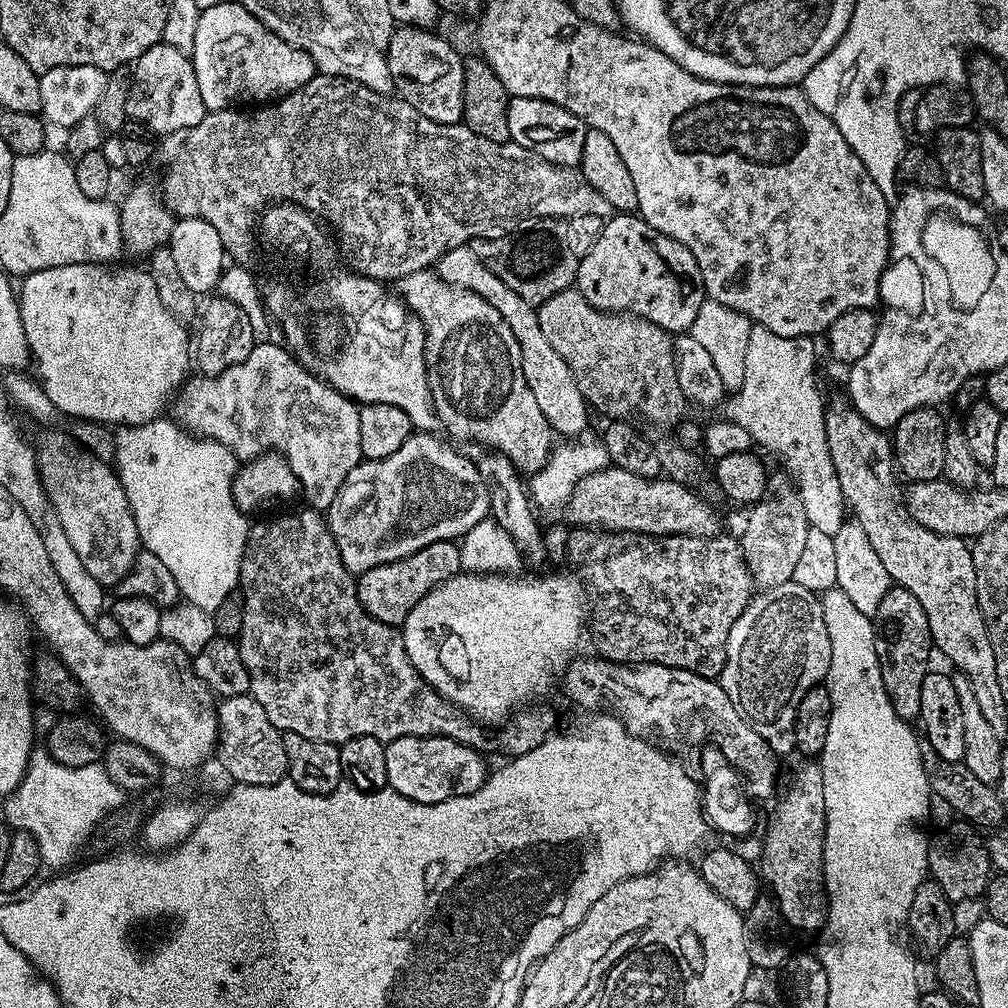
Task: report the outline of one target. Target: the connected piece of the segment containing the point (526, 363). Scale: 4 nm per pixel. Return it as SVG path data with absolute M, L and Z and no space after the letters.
M470 246L446 250L440 255L440 259L436 261L434 271L446 283L478 294L490 306L494 306L498 310L498 314L502 314L502 318L506 318L510 330L514 330L514 338L520 347L522 374L526 378L526 386L530 386L530 391L534 393L534 399L537 400L542 414L548 419L549 428L552 429L553 433L560 435L561 432L564 435L561 437L564 438L579 437L583 433L580 431L588 424L590 405L584 399L582 390L578 390L578 382L574 382L574 374L570 374L570 366L566 366L566 362L562 362L562 354L558 354L558 350L554 350L554 346L550 346L550 342L546 342L546 334L542 334L542 326L538 326L536 308L533 307L530 301L519 296L510 286L506 286L506 282L502 282L502 278L498 278L498 274L494 274L494 270L487 268L482 262L482 258L478 258L478 254L474 254L474 250Z

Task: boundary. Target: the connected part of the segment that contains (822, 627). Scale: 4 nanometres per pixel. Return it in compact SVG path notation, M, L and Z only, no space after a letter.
M794 583L782 585L774 585L773 588L763 589L759 594L753 595L752 599L742 610L740 617L734 622L734 626L730 626L730 638L726 642L726 662L722 674L718 678L718 683L726 690L726 698L730 698L730 702L734 706L734 710L738 710L738 714L745 722L751 726L755 733L760 734L769 749L776 754L782 754L787 748L790 748L790 729L796 721L796 711L798 710L798 702L802 702L802 698L810 691L811 688L817 687L827 677L828 667L830 666L830 638L826 630L826 622L822 618L822 610L817 593L812 593L811 587L803 588Z

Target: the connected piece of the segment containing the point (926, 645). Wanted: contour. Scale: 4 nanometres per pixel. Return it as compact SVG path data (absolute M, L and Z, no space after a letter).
M893 586L889 588L886 598L882 598L874 617L876 629L876 641L874 650L878 654L878 666L882 670L882 686L886 688L886 694L894 706L896 713L902 719L912 722L919 717L920 699L922 698L922 678L930 671L928 655L933 655L934 645L930 634L930 622L926 622L926 612L922 610L922 602L910 594L910 590Z

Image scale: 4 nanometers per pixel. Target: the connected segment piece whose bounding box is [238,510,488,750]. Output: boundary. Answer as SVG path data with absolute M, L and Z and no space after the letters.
M319 511L292 512L289 516L276 516L273 520L264 520L261 524L253 523L248 529L248 541L240 567L240 583L238 588L244 594L245 617L242 618L242 628L238 637L242 662L250 676L249 693L266 710L266 718L283 734L302 734L302 738L314 738L318 742L330 742L337 746L344 744L350 738L378 738L385 742L394 738L407 736L448 736L460 744L467 744L470 748L483 749L488 736L477 721L461 714L448 701L441 698L435 690L428 687L424 680L414 670L408 657L408 647L404 644L403 635L393 625L378 622L376 618L366 614L364 607L358 602L356 582L353 573L342 562L340 552L336 549L334 538L328 529L328 521Z

